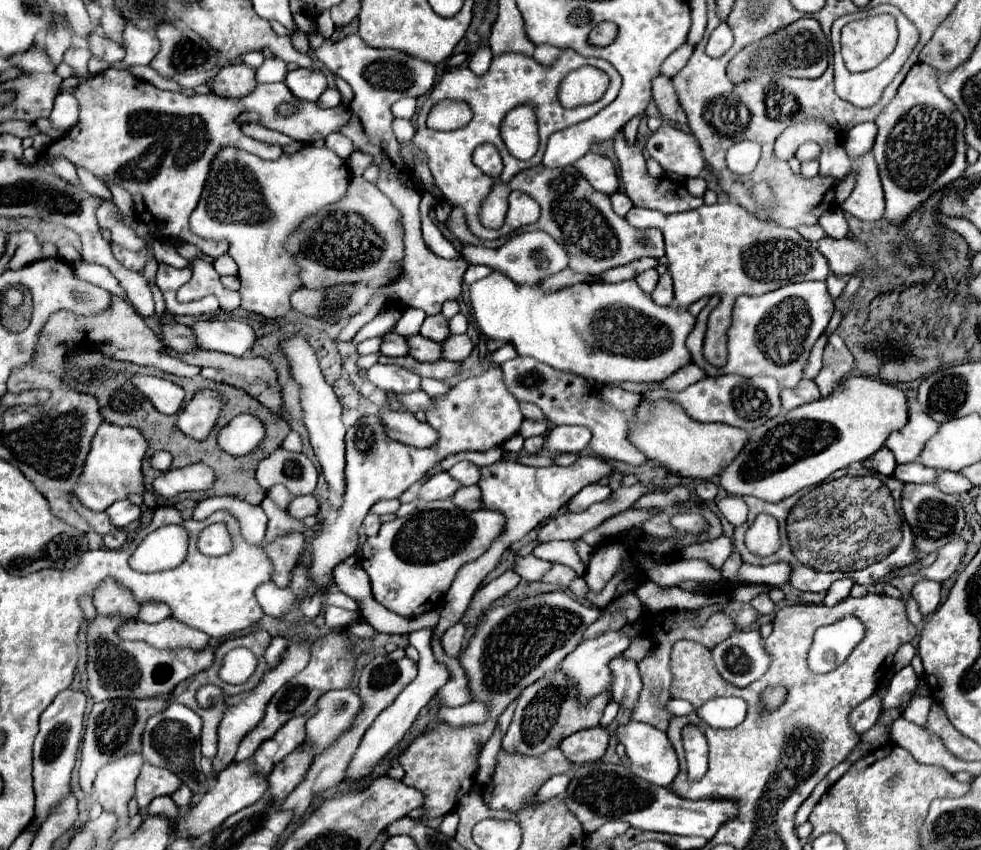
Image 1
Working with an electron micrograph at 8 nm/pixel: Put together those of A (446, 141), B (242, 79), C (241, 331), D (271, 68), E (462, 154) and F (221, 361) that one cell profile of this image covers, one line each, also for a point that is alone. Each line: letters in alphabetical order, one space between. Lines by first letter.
A E
B
C
D
F

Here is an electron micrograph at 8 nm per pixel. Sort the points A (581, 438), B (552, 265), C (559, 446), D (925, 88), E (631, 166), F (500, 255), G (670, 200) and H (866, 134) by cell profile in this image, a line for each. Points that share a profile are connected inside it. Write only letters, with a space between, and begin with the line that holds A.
A C
B F
D
E G
H

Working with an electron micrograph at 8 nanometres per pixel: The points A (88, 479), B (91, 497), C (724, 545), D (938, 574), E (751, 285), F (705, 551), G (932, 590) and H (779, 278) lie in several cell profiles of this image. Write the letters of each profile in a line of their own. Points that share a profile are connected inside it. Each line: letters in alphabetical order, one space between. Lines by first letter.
A B
C F
D
E H
G

